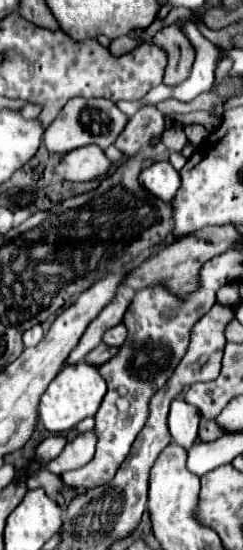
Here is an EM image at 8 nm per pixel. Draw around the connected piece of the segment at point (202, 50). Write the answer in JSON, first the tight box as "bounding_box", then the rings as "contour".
{"bounding_box":[143,19,219,105],"contour":[[[181,19],[181,21],[185,21],[183,23],[185,35],[191,39],[191,43],[195,45],[195,51],[197,51],[191,75],[179,87],[169,89],[167,85],[161,83],[155,89],[151,89],[143,97],[147,101],[147,105],[159,103],[163,99],[179,99],[179,101],[187,103],[187,101],[195,99],[199,93],[205,93],[213,87],[213,77],[215,77],[215,69],[217,69],[217,61],[219,61],[219,49],[201,35],[201,31],[197,29],[195,23],[191,23],[187,19]]]}

